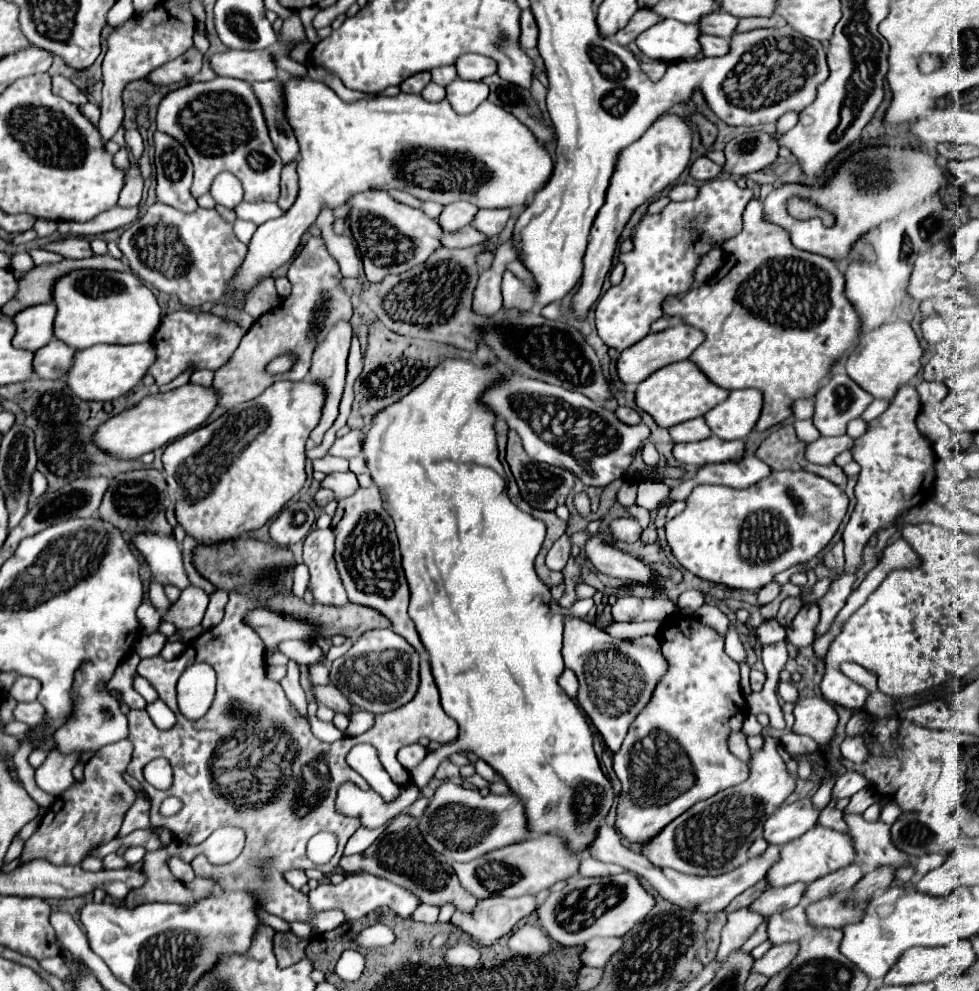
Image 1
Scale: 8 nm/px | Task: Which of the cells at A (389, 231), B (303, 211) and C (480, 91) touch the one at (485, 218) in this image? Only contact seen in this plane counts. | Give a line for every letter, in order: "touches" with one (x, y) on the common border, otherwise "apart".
A: apart
B: touches (497, 208)
C: apart

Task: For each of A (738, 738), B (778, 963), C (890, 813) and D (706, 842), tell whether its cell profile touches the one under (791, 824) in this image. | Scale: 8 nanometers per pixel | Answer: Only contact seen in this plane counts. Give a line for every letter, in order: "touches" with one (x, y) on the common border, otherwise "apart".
A: apart
B: apart
C: apart
D: touches (769, 816)

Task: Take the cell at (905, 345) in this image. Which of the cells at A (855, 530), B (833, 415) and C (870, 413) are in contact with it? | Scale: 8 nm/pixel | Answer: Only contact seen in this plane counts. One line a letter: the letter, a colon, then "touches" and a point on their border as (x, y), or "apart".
A: touches (897, 390)
B: touches (857, 384)
C: touches (882, 399)

